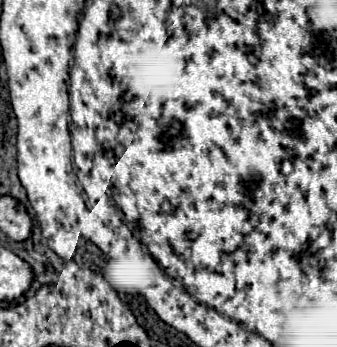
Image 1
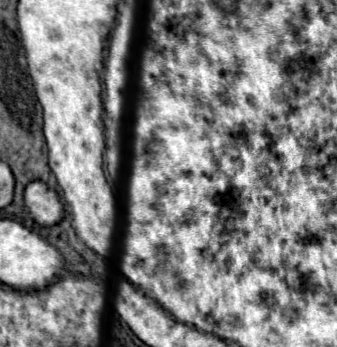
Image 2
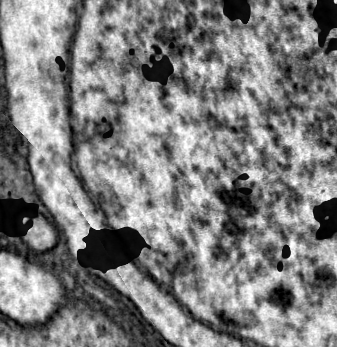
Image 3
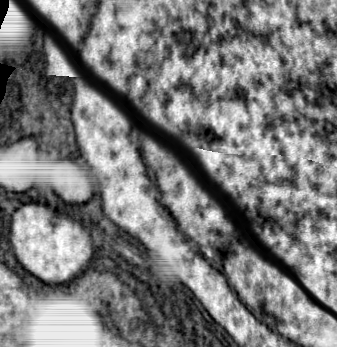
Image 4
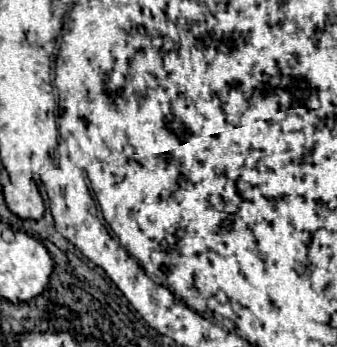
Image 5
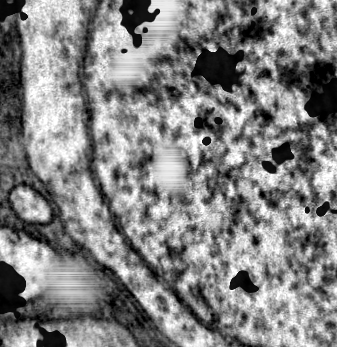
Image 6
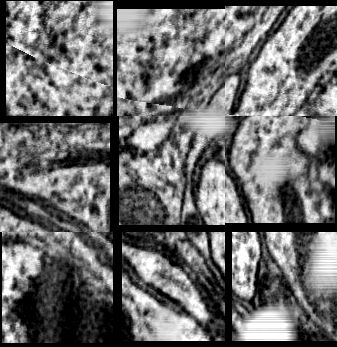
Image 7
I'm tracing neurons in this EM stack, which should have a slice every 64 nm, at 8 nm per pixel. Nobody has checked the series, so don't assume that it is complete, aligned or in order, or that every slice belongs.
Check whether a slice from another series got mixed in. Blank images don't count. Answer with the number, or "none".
7

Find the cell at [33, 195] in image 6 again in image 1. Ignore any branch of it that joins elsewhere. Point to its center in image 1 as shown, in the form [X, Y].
[11, 217]

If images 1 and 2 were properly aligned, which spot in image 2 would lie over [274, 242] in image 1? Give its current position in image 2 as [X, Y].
[250, 253]

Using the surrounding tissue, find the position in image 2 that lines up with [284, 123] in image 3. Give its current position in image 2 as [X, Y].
[280, 129]

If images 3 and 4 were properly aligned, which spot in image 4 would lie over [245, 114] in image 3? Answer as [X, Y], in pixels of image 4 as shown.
[249, 126]

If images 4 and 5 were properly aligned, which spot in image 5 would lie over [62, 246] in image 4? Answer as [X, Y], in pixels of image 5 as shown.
[20, 263]

